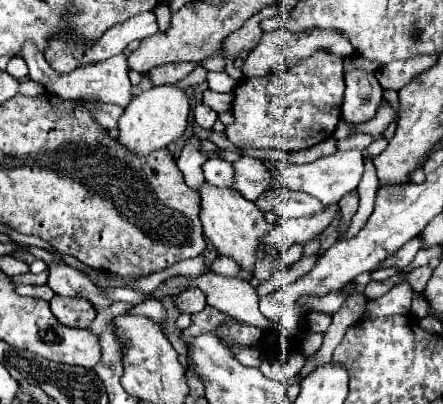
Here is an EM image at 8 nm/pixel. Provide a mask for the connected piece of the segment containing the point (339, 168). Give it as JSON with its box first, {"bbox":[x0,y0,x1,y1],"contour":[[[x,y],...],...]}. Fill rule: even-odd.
{"bbox":[276,149,364,205],"contour":[[[352,149],[352,151],[336,151],[334,155],[320,157],[308,165],[290,165],[282,173],[278,173],[276,179],[288,191],[304,191],[308,195],[314,195],[316,199],[320,199],[326,205],[336,205],[344,193],[358,187],[362,175],[364,175],[362,151]]]}

